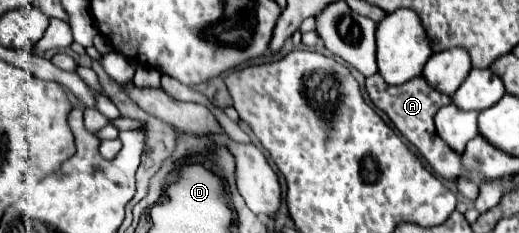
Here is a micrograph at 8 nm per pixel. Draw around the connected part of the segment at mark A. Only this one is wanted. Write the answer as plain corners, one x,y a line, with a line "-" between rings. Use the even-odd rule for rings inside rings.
378,73
366,79
366,89
368,89
368,95
374,101
374,105
392,119
396,129
420,151
420,155
430,163
430,167
440,177
456,179
456,177
466,175
460,167
460,157
450,147
446,147
446,143
442,139
438,139
436,129
434,129
434,115
440,107
450,103
448,95
438,93
428,83
406,83
402,87
394,87
394,93
388,97
388,85
386,85
386,81
382,81
382,77

